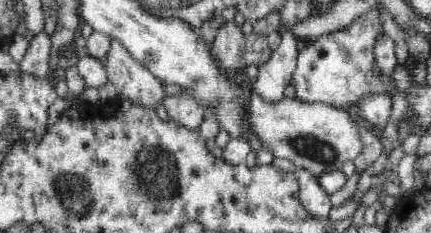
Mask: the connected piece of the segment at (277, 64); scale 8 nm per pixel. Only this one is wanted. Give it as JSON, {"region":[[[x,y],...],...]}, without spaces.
{"region":[[[285,31],[278,48],[268,52],[264,65],[258,70],[253,88],[263,100],[279,102],[285,98],[285,88],[292,83],[300,51],[298,40],[292,31]]]}

